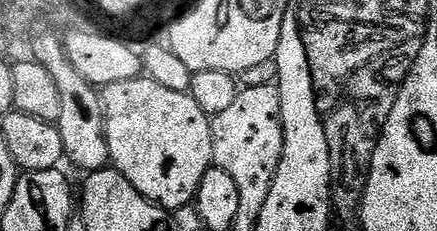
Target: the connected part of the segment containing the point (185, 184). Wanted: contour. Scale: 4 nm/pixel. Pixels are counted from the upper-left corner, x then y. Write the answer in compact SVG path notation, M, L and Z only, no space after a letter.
M144 75L127 79L123 83L111 83L100 90L101 105L105 109L105 134L112 168L118 169L148 201L163 209L176 211L185 205L193 205L193 196L202 192L213 165L213 127L211 118L195 103L188 93L159 87Z

